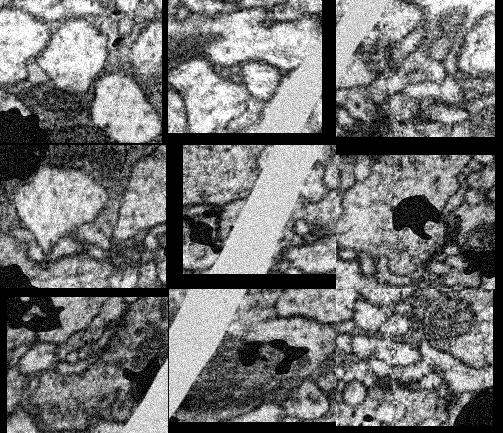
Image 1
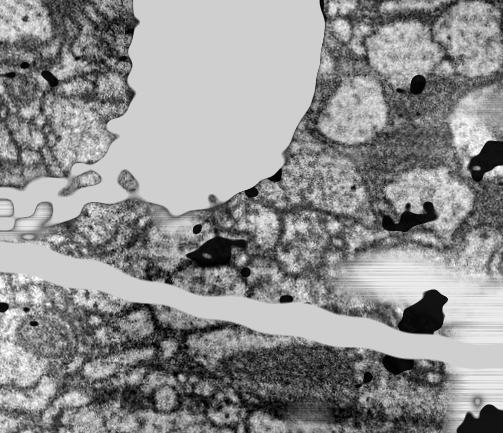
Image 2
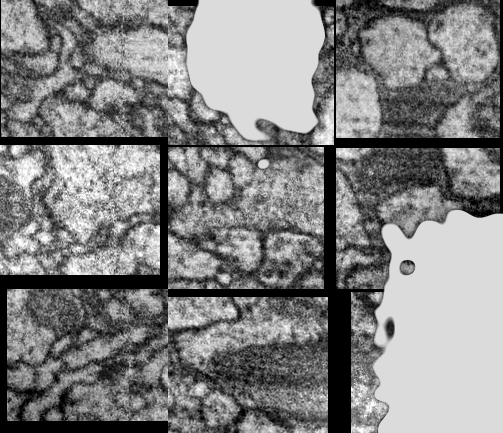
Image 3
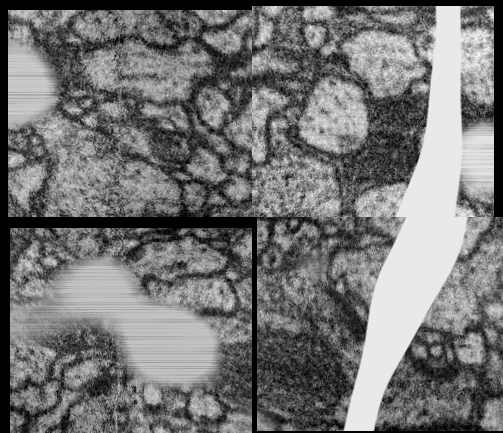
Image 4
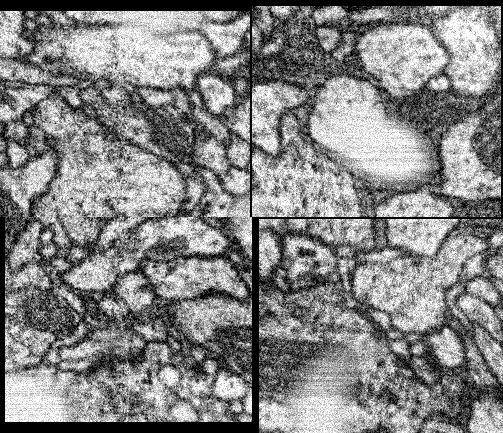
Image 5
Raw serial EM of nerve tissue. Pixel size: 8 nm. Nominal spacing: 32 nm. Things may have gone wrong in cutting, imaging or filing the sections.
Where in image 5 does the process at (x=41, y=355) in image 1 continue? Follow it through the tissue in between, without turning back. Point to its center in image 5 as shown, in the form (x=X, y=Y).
(x=447, y=348)

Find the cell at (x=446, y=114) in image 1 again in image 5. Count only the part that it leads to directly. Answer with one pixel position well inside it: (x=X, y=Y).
(x=71, y=93)

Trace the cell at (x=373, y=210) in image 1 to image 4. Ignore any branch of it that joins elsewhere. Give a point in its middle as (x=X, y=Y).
(x=102, y=190)

